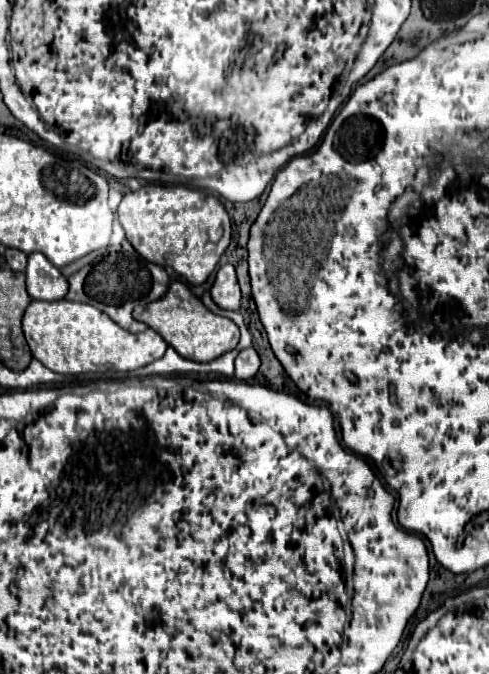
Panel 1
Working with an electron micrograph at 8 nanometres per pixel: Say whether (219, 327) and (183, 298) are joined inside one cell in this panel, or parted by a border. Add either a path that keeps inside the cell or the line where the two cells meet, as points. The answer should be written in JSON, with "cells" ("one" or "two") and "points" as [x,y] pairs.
{"cells":"one","points":[[199,317]]}

